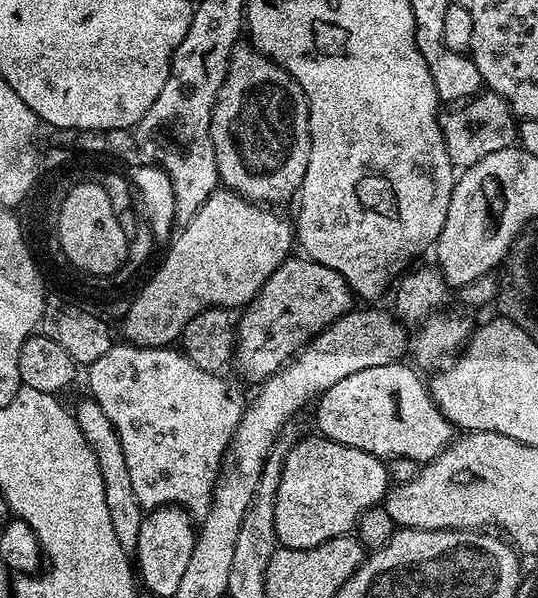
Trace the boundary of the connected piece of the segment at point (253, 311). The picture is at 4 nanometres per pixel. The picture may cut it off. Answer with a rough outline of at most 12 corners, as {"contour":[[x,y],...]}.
{"contour":[[288,257],[238,318],[234,367],[264,382],[353,309],[334,268]]}

